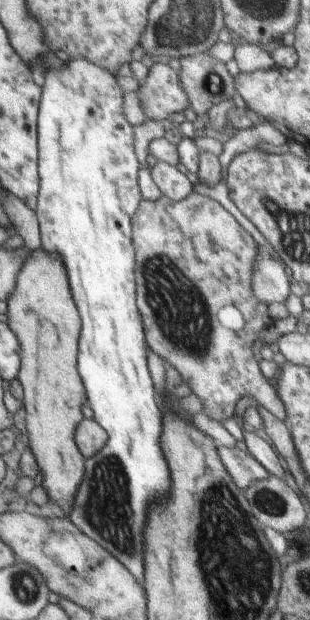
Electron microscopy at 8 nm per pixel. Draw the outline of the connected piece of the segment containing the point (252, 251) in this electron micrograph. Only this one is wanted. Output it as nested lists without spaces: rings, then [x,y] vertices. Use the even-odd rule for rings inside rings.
[[[191,191],[183,200],[172,201],[167,197],[160,196],[157,200],[141,202],[137,205],[133,216],[131,216],[131,242],[133,242],[134,259],[135,259],[135,286],[137,286],[137,308],[141,308],[141,320],[145,320],[145,340],[149,340],[149,348],[161,356],[163,360],[167,360],[179,374],[181,378],[191,386],[191,390],[195,392],[195,396],[203,402],[203,408],[207,412],[209,418],[213,420],[219,420],[221,422],[224,418],[231,417],[233,412],[233,406],[235,402],[241,398],[241,396],[251,396],[253,402],[252,405],[266,408],[273,416],[281,419],[284,422],[285,409],[284,403],[280,400],[279,394],[275,394],[275,390],[267,384],[267,379],[261,376],[259,372],[259,366],[257,362],[253,360],[253,354],[251,354],[251,344],[253,340],[257,338],[259,330],[265,326],[265,324],[272,322],[269,318],[269,308],[266,305],[258,303],[253,296],[251,278],[252,278],[252,264],[256,255],[259,251],[257,245],[251,236],[233,220],[233,216],[229,212],[225,212],[219,203],[215,200],[200,195]],[[227,306],[231,306],[233,310],[237,310],[237,306],[245,306],[245,312],[249,314],[249,322],[251,326],[243,326],[243,334],[239,330],[233,330],[233,328],[223,328],[221,322],[219,322],[219,316],[221,316],[221,310],[225,310]]]

